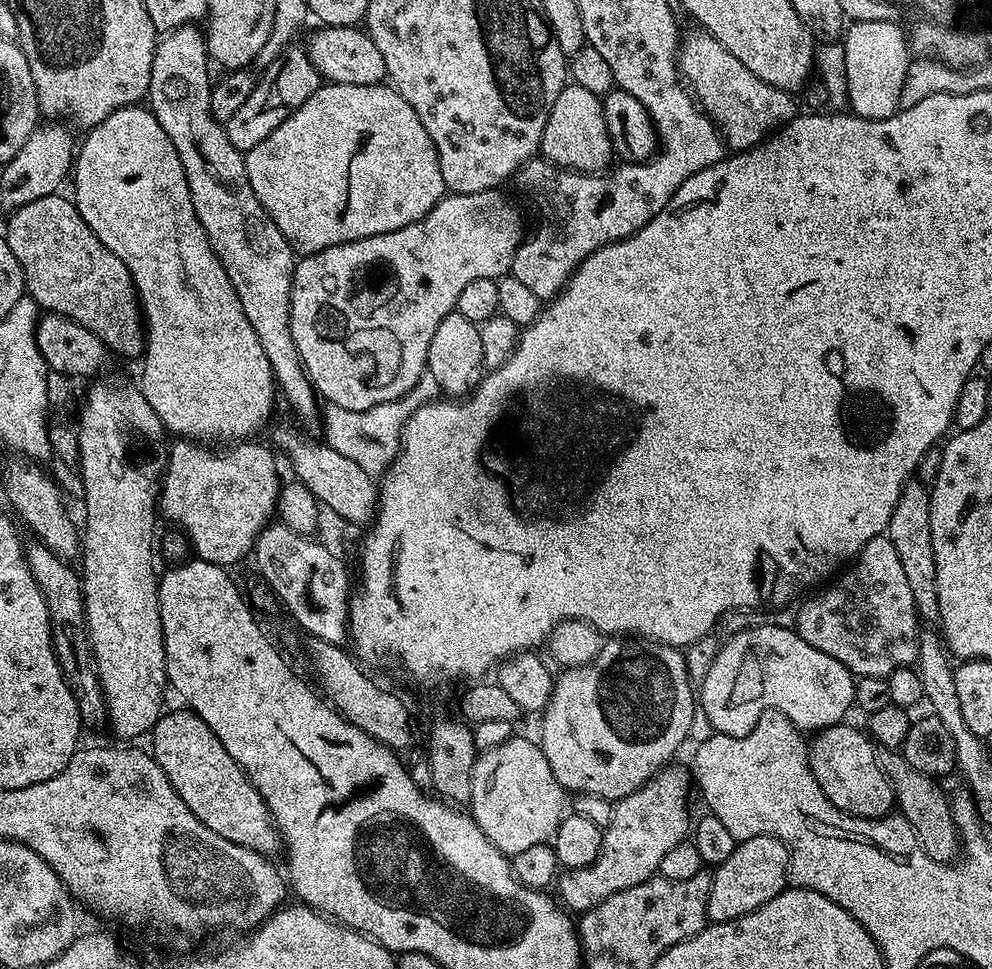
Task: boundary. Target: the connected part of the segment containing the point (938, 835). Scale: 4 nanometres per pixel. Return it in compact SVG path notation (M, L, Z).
M877 747L876 761L884 771L884 777L890 782L899 815L904 816L908 825L914 830L922 850L926 850L926 854L930 854L934 862L953 863L961 855L962 841L960 828L954 822L952 801L949 793L946 794L940 789L941 781L922 774L922 770L914 770L914 766L906 762L903 751L895 748Z

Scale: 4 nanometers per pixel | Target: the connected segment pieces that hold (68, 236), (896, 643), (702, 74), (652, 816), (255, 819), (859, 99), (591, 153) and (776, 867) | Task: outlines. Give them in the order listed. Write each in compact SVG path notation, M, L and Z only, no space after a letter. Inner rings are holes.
M64 194L26 202L7 217L6 239L22 266L27 295L45 313L57 312L86 326L113 353L139 357L146 343L146 325L126 262L118 258L86 226L75 203Z
M887 535L870 538L851 563L820 591L799 605L796 616L795 629L810 646L836 658L858 678L886 678L894 669L915 663L920 619L902 562Z
M695 30L680 41L678 63L683 83L687 85L696 103L707 112L720 130L724 143L736 152L747 152L763 144L773 132L789 124L798 114L793 93L770 86L758 74L746 70L718 38L709 32Z
M672 767L661 768L641 788L634 790L634 794L615 801L610 822L603 829L604 837L596 861L585 868L565 871L555 881L555 891L560 891L559 903L569 913L583 914L589 908L598 906L598 902L610 898L610 894L630 890L630 886L638 886L638 882L646 882L651 876L657 875L663 856L689 835L690 772L687 767Z
M191 710L184 712L165 711L150 733L152 757L162 766L170 786L186 802L186 806L214 834L230 838L258 854L271 857L272 852L280 852L282 842L266 802L258 794L256 787L248 781L248 776L240 769L238 762L226 754L226 746L202 722L202 718Z
M878 22L851 23L842 38L846 54L846 80L851 111L860 117L881 120L899 111L906 70L912 61L907 33L900 24Z
M568 82L546 118L546 130L542 130L540 152L543 159L559 168L571 168L573 172L599 174L613 163L614 153L610 134L606 132L606 118L601 97L582 90L582 86ZM609 163L609 164L608 164Z
M751 836L737 843L734 854L726 862L715 865L710 886L708 918L711 923L721 924L742 918L758 906L770 902L789 887L788 847L773 836Z

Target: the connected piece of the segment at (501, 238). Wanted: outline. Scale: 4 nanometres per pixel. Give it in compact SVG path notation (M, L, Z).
M503 191L479 192L478 194L448 194L438 201L434 210L426 214L423 220L414 222L405 228L393 232L383 232L377 236L367 236L361 240L351 240L338 246L330 246L321 252L309 256L300 256L292 270L292 293L290 294L290 334L294 334L294 346L302 358L302 366L316 388L317 396L328 404L346 406L346 410L370 410L382 402L396 400L404 396L418 382L418 378L427 369L430 341L434 339L434 330L446 314L456 311L456 299L462 294L469 282L478 282L478 278L490 278L499 281L500 276L507 277L512 270L514 254L520 249L520 212L503 196Z

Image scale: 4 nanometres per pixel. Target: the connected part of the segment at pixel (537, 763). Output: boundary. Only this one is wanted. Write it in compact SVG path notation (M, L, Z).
M513 734L509 740L480 752L470 778L470 814L498 851L511 858L530 846L547 844L566 815L566 789L554 778L550 762L535 739Z

